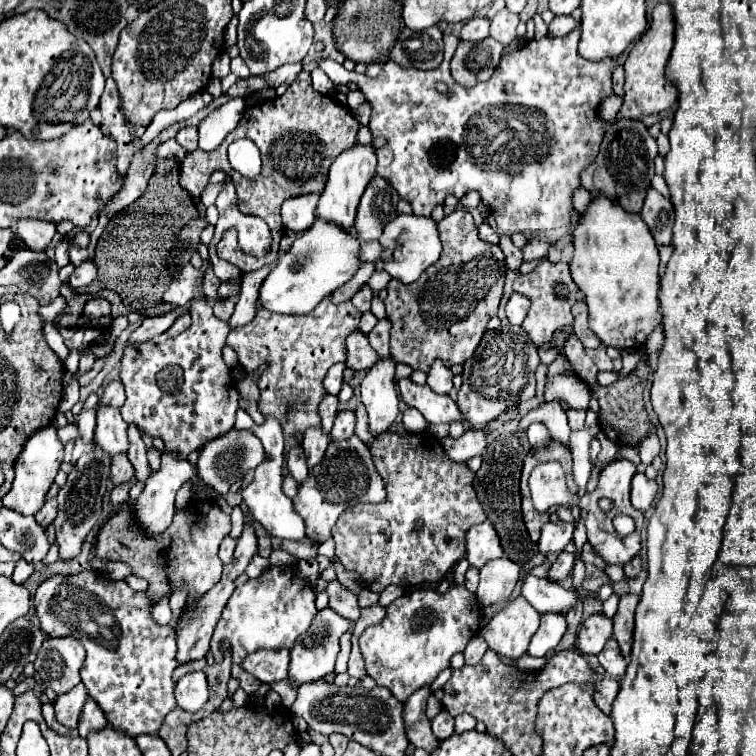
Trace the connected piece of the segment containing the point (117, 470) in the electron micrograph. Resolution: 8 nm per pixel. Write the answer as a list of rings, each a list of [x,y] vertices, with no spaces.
[[[126,454],[112,458],[112,464],[110,464],[110,480],[114,482],[114,486],[120,486],[120,484],[130,482],[132,476],[134,476],[132,472],[134,472],[134,468],[130,468],[130,460],[126,460]]]

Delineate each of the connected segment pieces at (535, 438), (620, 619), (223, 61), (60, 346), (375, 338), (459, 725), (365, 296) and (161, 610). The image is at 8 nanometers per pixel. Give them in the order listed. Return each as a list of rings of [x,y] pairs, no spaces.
[[[532,424],[526,434],[528,434],[530,444],[536,446],[536,448],[542,448],[542,444],[546,444],[546,440],[550,438],[550,432],[548,432],[546,426],[542,426],[542,424]]]
[[[622,594],[620,596],[620,604],[618,604],[618,612],[612,618],[614,622],[614,638],[620,644],[620,650],[624,656],[630,656],[630,648],[632,648],[632,632],[634,632],[634,610],[638,604],[638,596],[636,594]]]
[[[220,52],[212,64],[212,76],[224,78],[228,74],[230,74],[230,56],[228,56],[228,52]]]
[[[44,324],[44,340],[46,340],[46,344],[56,352],[56,356],[64,362],[66,358],[68,358],[68,348],[66,348],[66,344],[64,344],[64,338],[60,336],[60,332],[56,330],[56,326],[54,324]]]
[[[380,320],[374,326],[374,330],[370,332],[370,336],[368,336],[370,346],[376,350],[380,360],[390,356],[390,350],[388,350],[388,332],[390,332],[390,320]]]
[[[462,714],[462,716],[456,716],[456,730],[454,730],[454,734],[468,732],[468,730],[472,730],[474,726],[476,726],[476,720],[474,720],[472,716],[466,716],[466,714]]]
[[[362,288],[360,292],[356,292],[356,294],[352,296],[350,302],[364,314],[364,312],[370,310],[370,300],[372,300],[372,292],[370,292],[370,288]]]
[[[160,598],[160,604],[154,604],[152,608],[152,616],[154,620],[158,620],[158,624],[170,624],[170,618],[172,618],[172,610],[168,606],[168,598]]]

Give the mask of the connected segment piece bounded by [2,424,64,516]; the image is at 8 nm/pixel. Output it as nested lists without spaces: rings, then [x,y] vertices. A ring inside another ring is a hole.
[[[50,424],[50,426],[34,432],[34,436],[30,436],[22,454],[16,460],[16,466],[14,466],[16,478],[14,478],[12,490],[2,498],[4,506],[20,512],[22,516],[34,516],[42,508],[46,492],[48,492],[50,484],[54,482],[54,476],[56,476],[62,460],[64,460],[64,444],[60,442],[60,438],[56,434],[56,426]]]

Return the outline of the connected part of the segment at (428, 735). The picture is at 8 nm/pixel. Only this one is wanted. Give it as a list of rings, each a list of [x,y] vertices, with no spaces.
[[[420,688],[418,692],[414,692],[406,702],[404,702],[404,712],[402,712],[402,720],[404,720],[404,732],[406,738],[412,746],[416,748],[424,748],[426,752],[432,752],[438,748],[438,738],[432,734],[430,728],[430,720],[426,718],[424,710],[426,710],[426,700],[430,696],[430,688]]]

